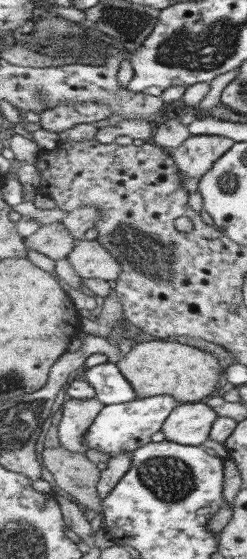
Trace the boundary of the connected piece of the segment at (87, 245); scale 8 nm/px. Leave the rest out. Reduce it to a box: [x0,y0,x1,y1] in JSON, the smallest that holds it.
[67,239,123,281]

